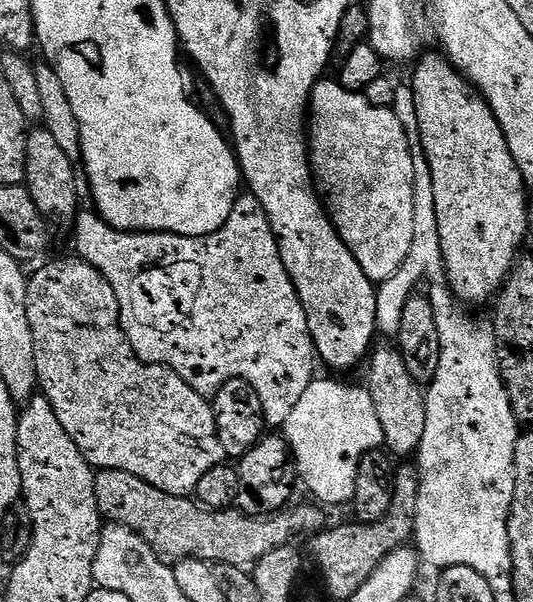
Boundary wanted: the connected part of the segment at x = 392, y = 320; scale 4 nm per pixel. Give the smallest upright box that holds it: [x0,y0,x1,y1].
[376,84,446,336]

